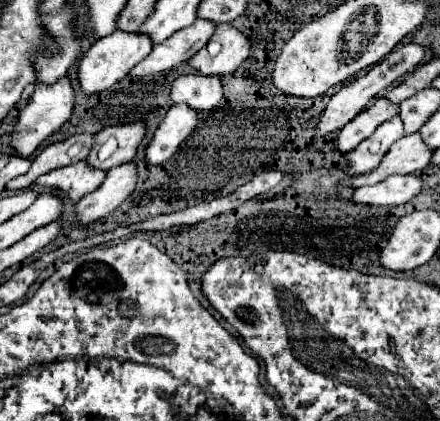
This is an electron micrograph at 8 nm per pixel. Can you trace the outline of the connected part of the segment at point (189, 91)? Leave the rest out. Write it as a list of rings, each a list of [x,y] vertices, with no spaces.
[[[188,73],[180,75],[172,83],[170,99],[174,103],[186,103],[196,111],[214,109],[222,101],[222,81],[216,75],[202,75],[202,73]]]

